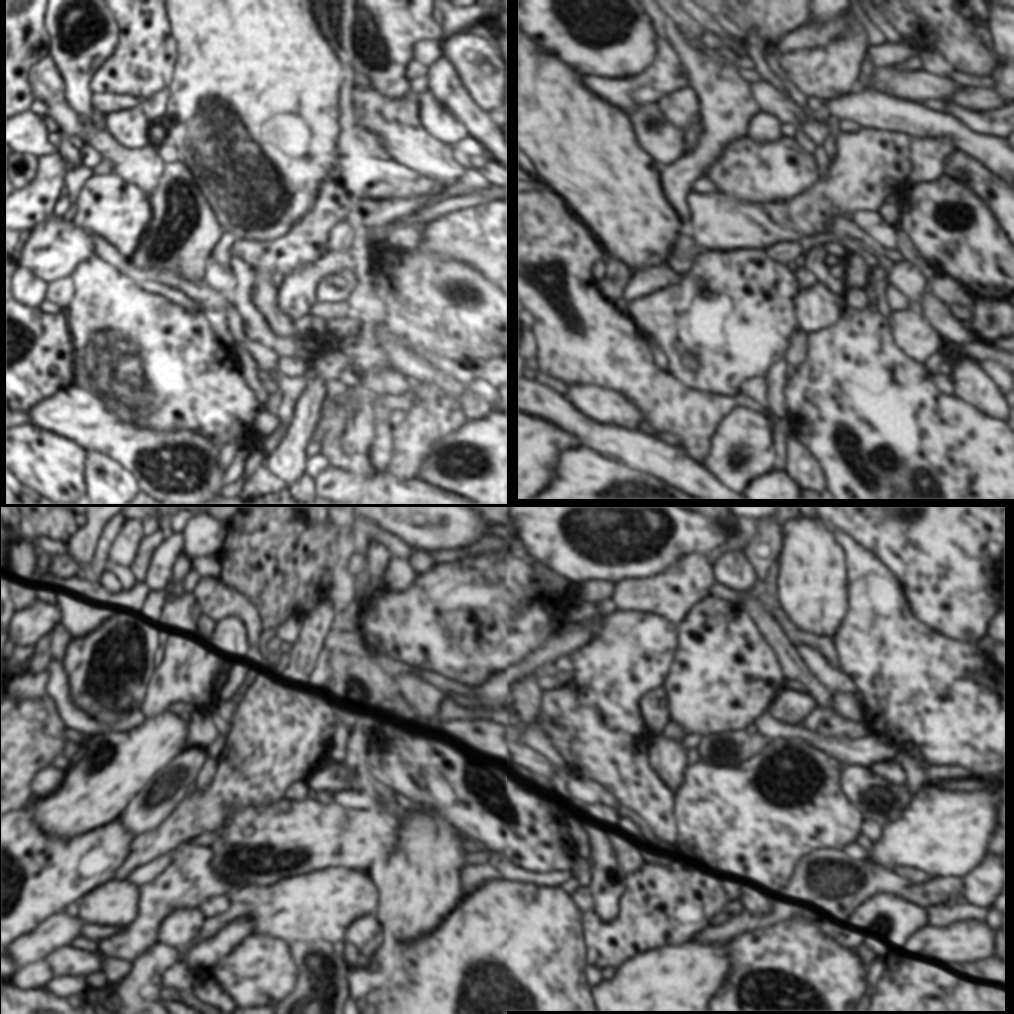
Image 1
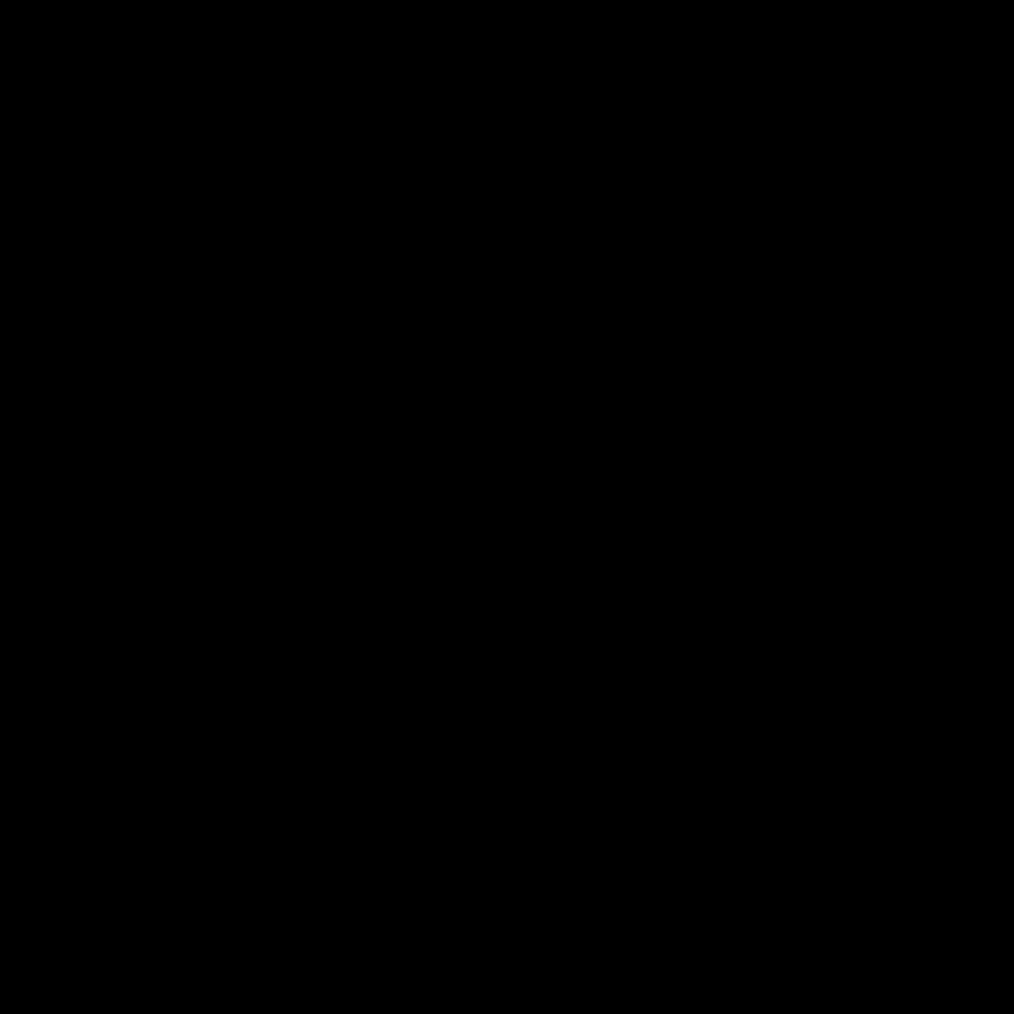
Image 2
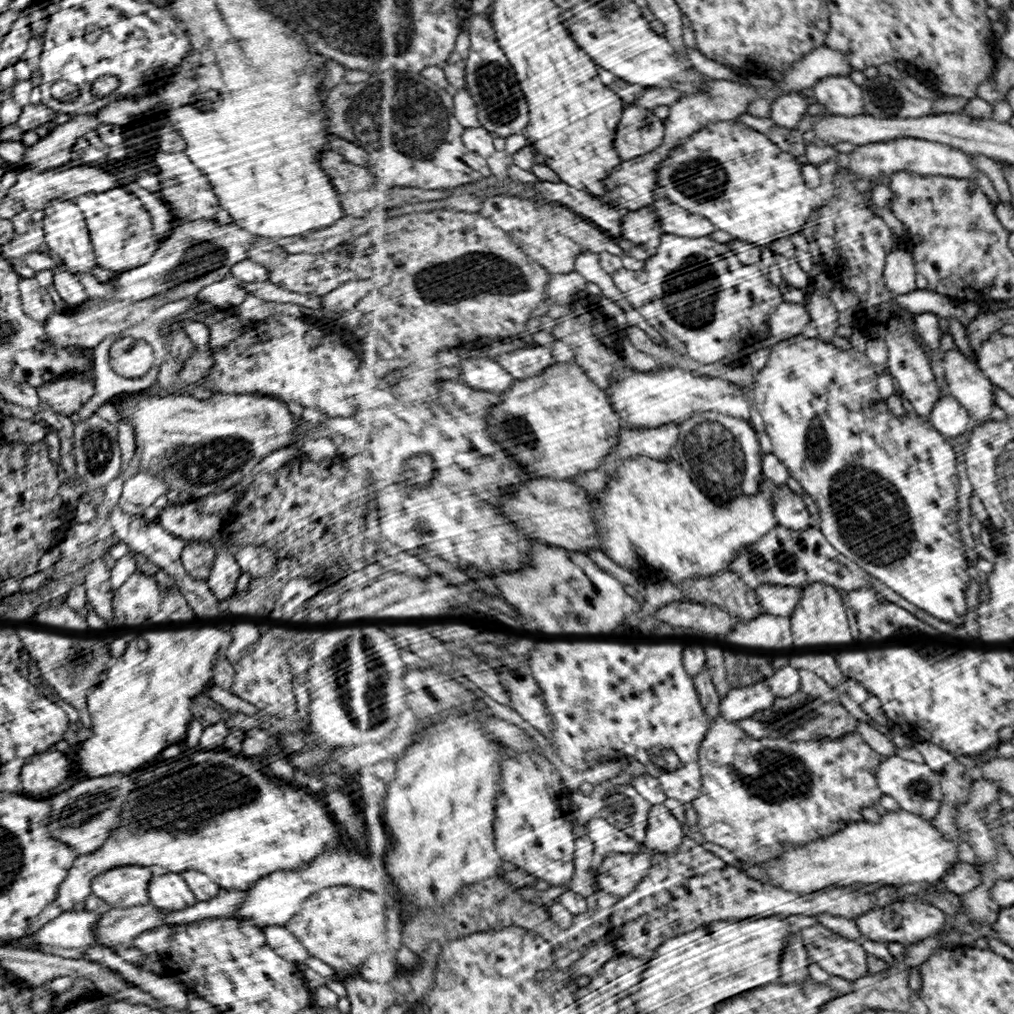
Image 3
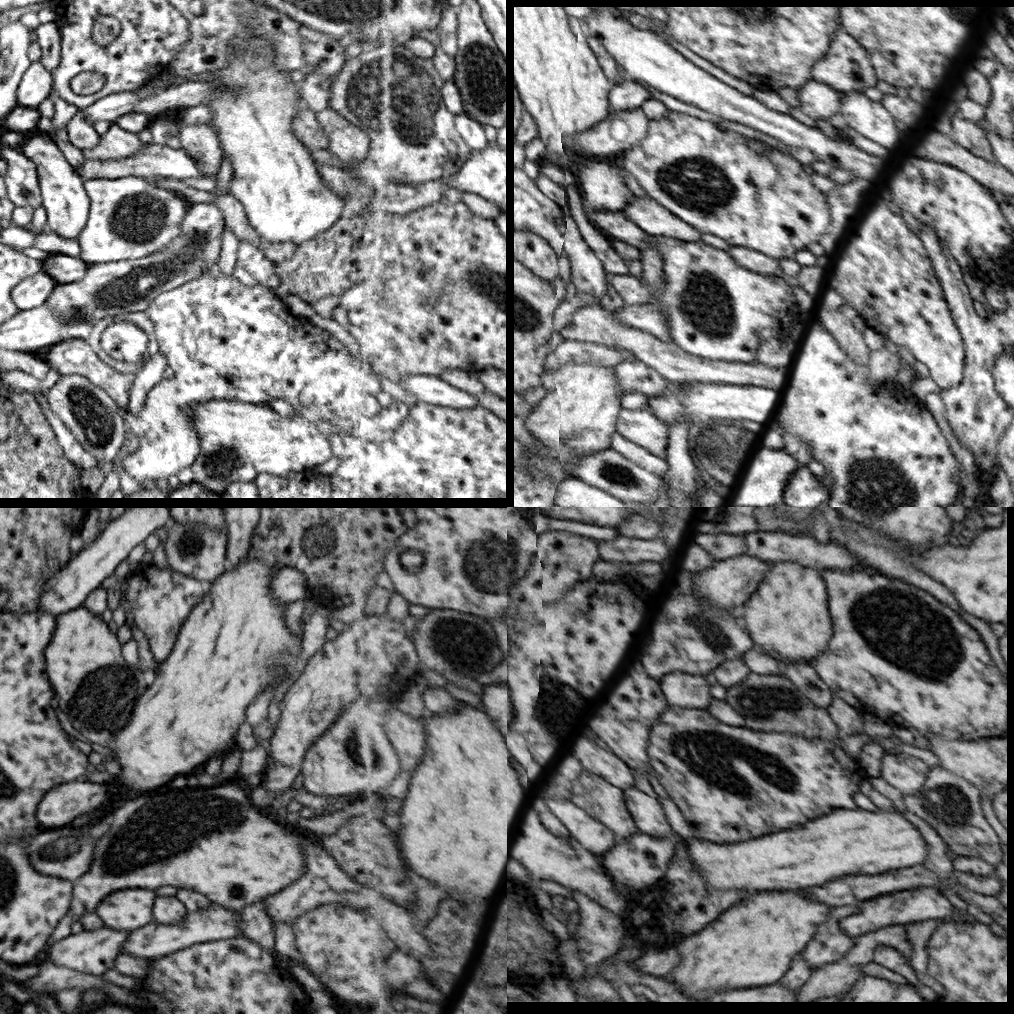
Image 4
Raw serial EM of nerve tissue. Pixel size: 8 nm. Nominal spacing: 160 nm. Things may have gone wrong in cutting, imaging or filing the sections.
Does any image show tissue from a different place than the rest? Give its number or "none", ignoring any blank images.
none

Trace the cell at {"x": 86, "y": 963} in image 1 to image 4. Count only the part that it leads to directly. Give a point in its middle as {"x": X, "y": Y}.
{"x": 218, "y": 923}

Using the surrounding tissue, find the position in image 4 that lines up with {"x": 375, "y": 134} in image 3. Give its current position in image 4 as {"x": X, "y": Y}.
{"x": 376, "y": 113}

